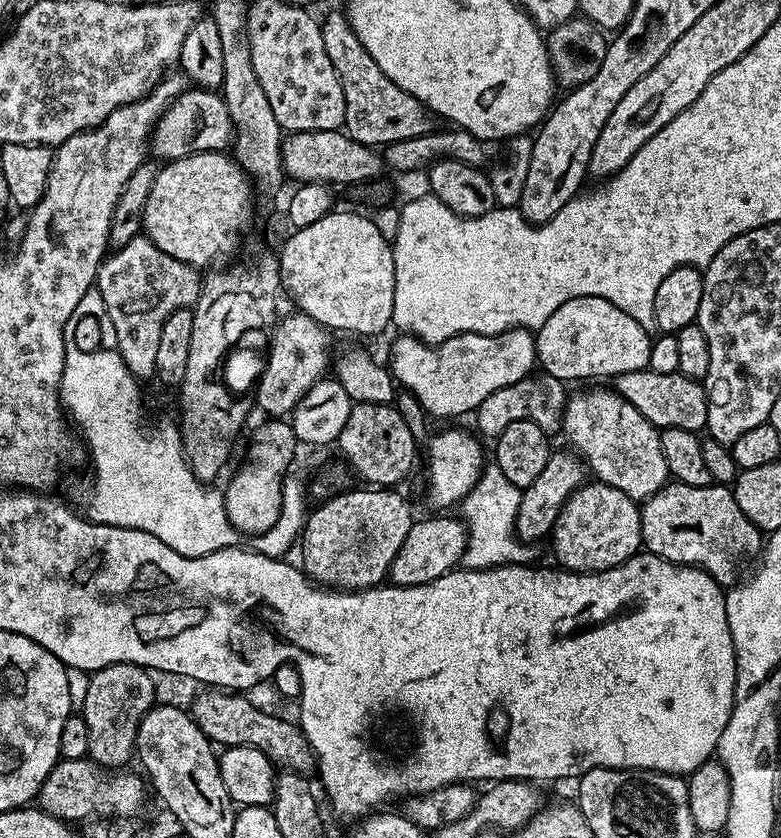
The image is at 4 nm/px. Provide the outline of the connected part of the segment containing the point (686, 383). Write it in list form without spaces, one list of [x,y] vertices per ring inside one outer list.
[[[647,370],[622,373],[615,377],[614,388],[626,398],[626,402],[630,402],[630,406],[634,406],[634,410],[638,410],[638,414],[642,414],[642,418],[649,420],[658,430],[677,428],[678,430],[690,430],[699,433],[708,427],[708,394],[704,391],[701,381],[692,380],[689,376],[682,376],[679,372],[658,374]]]

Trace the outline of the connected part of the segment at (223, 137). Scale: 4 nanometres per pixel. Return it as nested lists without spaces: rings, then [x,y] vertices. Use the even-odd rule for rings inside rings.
[[[192,86],[181,92],[160,115],[152,129],[150,152],[157,161],[167,162],[199,152],[224,152],[233,139],[234,125],[223,95],[216,90]]]

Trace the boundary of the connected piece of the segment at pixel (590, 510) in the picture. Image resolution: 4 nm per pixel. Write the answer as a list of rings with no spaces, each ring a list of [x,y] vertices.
[[[585,482],[566,501],[550,533],[555,563],[569,572],[605,572],[641,551],[641,505],[622,490],[599,482]]]

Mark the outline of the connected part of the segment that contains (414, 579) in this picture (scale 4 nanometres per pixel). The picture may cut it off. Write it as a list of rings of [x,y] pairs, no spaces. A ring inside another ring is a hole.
[[[432,514],[429,515],[429,520],[417,519],[413,523],[398,554],[394,554],[394,562],[388,571],[391,583],[398,586],[429,584],[453,571],[463,561],[468,533],[463,523],[455,515],[450,515],[452,514]]]

